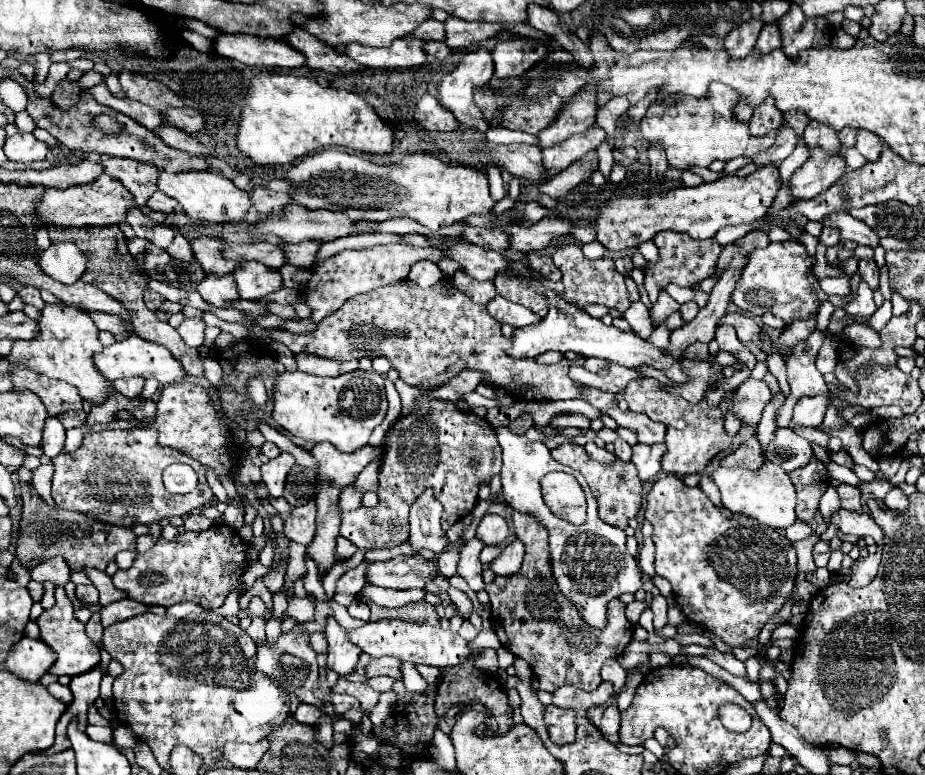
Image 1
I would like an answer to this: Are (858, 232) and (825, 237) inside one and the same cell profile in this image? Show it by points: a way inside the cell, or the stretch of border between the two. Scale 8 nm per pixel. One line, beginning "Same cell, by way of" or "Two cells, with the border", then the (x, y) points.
Two cells, with the border (824, 227), (832, 227), (832, 229), (836, 229), (836, 231), (839, 231), (841, 242)

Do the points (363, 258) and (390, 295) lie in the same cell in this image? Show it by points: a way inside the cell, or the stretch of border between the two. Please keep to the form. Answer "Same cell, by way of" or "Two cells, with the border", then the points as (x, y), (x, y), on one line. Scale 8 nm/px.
Two cells, with the border (335, 312), (339, 311), (340, 307), (343, 307), (344, 303), (348, 302), (348, 299), (356, 295), (368, 294), (380, 287), (385, 287), (408, 278)

